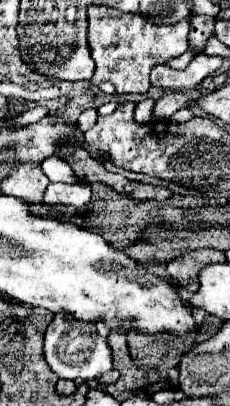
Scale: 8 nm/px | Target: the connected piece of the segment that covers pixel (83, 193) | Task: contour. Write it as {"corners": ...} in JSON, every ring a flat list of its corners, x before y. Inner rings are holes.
{"corners":[[74,182,74,184,48,184,44,194,44,204,68,204,74,208,82,208,90,200,90,184]]}

